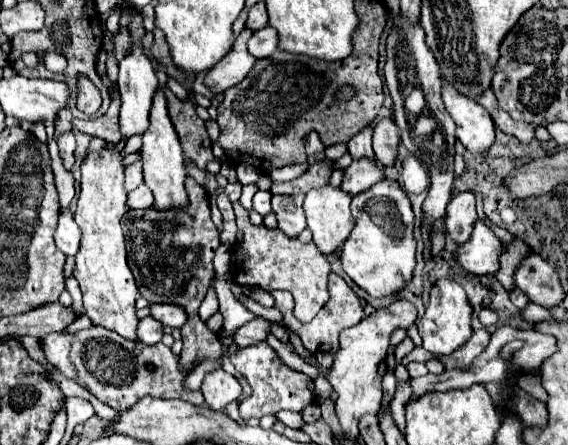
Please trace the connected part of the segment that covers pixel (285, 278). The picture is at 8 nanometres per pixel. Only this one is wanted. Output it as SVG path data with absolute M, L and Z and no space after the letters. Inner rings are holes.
M234 203L236 223L240 231L244 233L244 239L236 251L232 253L230 271L234 275L234 281L240 285L256 285L264 291L272 289L286 289L294 295L294 315L298 321L308 323L316 317L316 313L328 303L328 275L330 275L330 263L324 253L318 251L316 243L312 241L312 233L304 229L302 235L296 239L286 237L280 229L266 229L264 225L254 227L248 221L248 211Z

